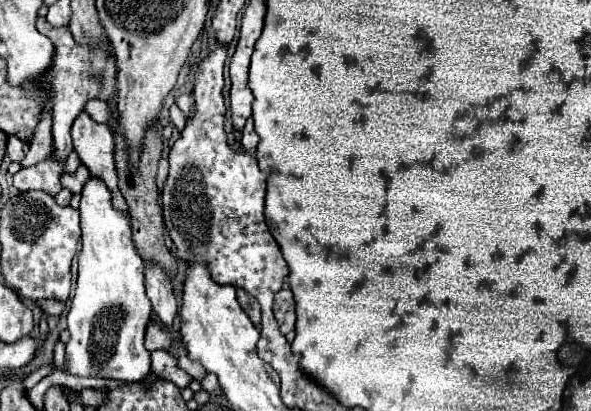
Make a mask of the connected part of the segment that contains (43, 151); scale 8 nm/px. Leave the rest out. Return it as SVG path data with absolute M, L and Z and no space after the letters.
M46 108L44 114L42 114L40 124L38 124L38 128L36 128L34 140L32 140L32 144L30 144L30 150L28 150L28 154L20 160L20 166L28 168L28 166L32 166L34 162L42 162L42 160L46 160L46 158L52 154L52 136L50 136L50 132L52 132L52 126L50 126L50 108Z

